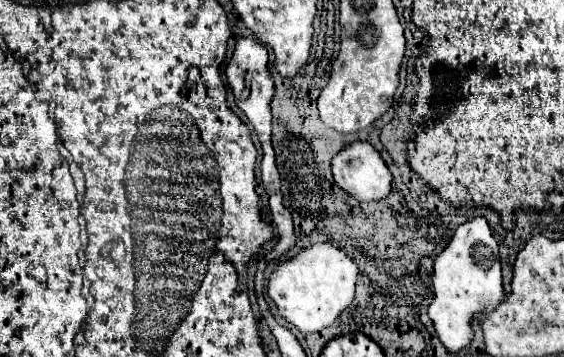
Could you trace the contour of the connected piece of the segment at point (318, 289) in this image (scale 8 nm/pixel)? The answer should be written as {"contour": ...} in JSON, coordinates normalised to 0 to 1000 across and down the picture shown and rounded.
{"contour":[[[560,681],[500,737],[475,787],[475,826],[493,860],[496,888],[532,933],[564,933],[592,910],[603,877],[628,843],[628,798],[635,776],[631,737],[585,681]]]}

